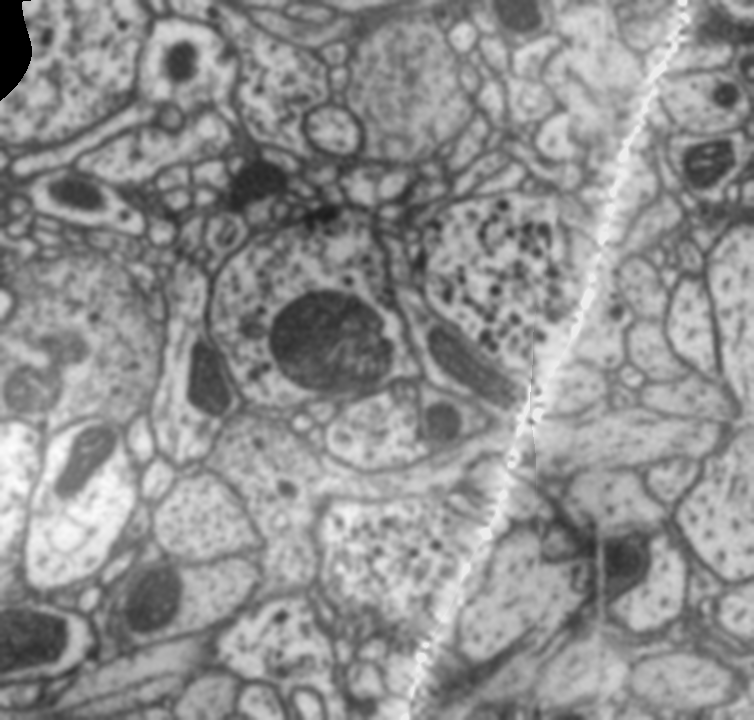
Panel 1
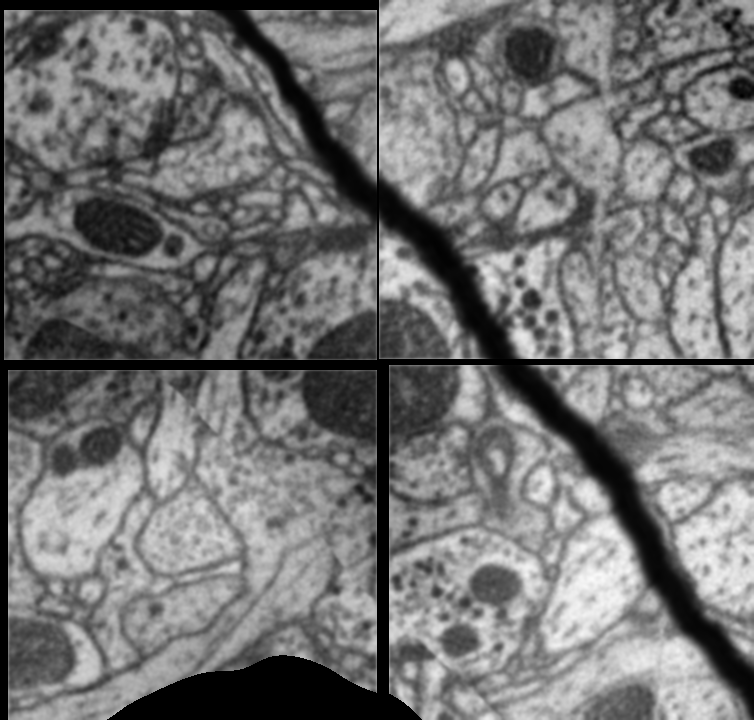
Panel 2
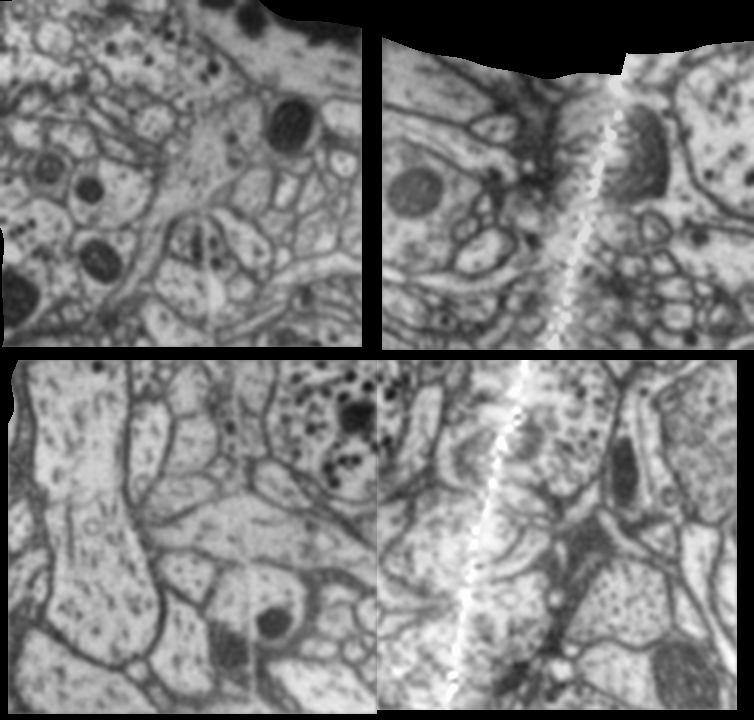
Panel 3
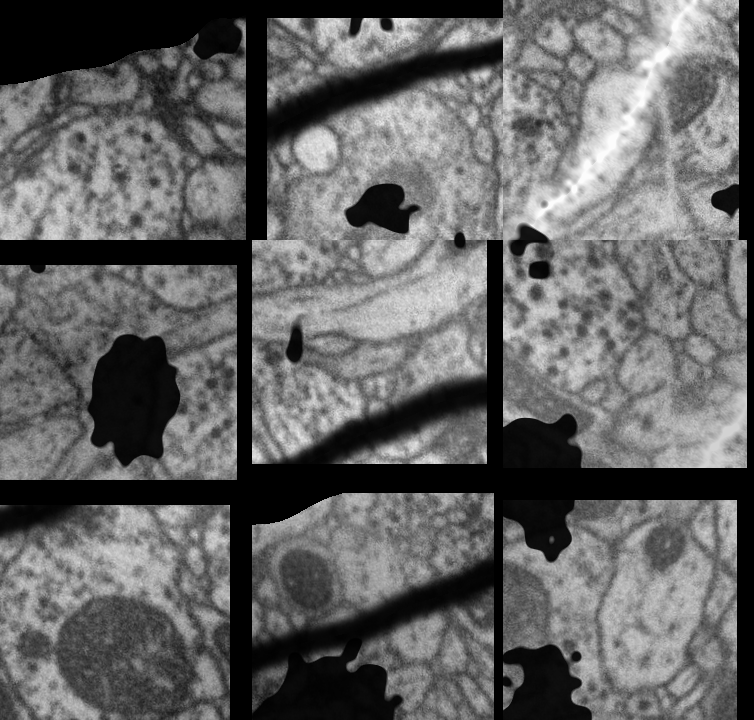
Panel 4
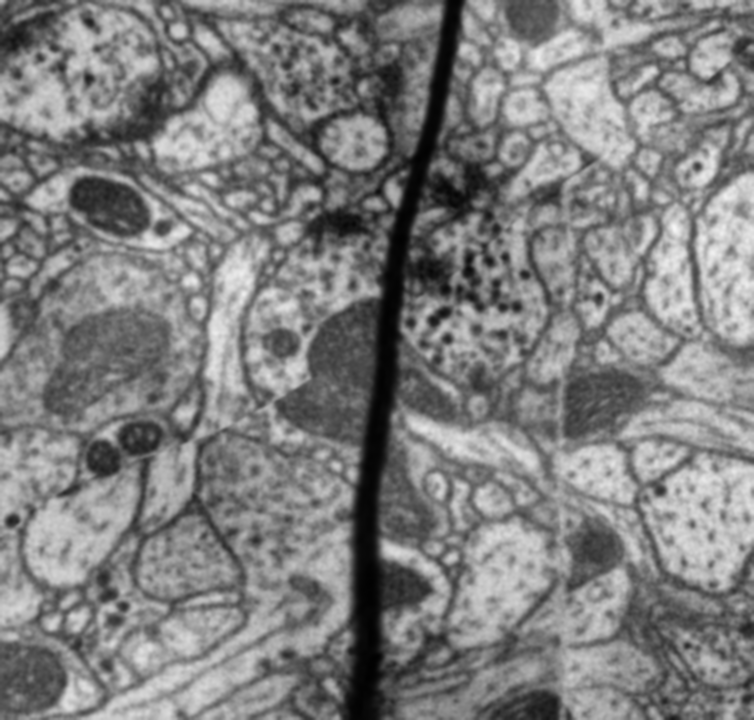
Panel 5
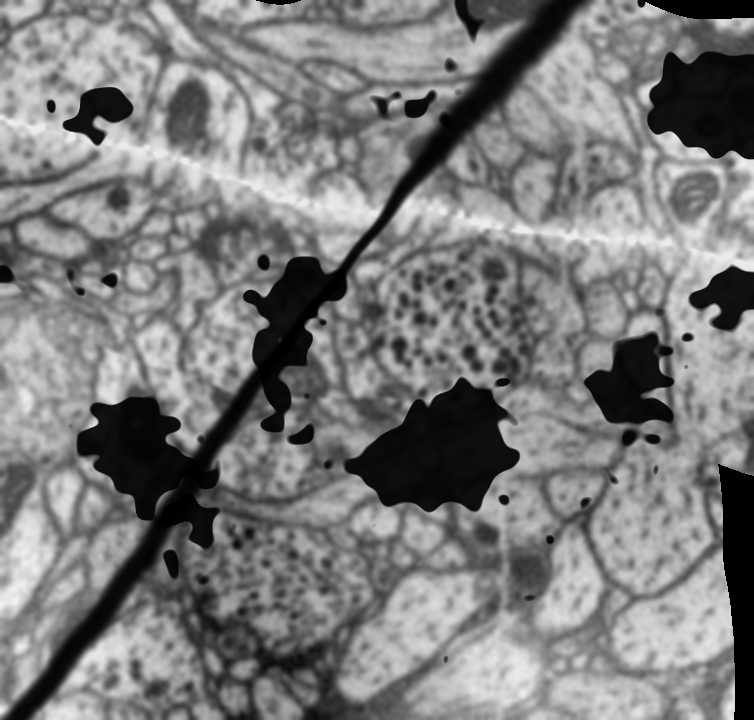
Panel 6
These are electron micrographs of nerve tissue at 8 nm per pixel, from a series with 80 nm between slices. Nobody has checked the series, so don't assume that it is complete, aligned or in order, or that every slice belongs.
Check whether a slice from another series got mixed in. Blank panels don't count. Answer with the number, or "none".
none

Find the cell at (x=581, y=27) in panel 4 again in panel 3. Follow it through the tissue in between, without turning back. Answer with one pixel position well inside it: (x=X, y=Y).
(x=339, y=623)

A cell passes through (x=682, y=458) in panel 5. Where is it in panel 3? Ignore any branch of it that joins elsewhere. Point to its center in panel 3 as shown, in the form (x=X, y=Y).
(x=190, y=574)

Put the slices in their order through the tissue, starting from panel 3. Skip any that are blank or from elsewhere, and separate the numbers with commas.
3, 6, 1, 4, 2, 5

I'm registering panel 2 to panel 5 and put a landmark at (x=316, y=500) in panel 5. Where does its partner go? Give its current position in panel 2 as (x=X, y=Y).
(x=338, y=501)

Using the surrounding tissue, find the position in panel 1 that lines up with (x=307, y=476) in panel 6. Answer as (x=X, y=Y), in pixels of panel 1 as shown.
(x=415, y=446)

